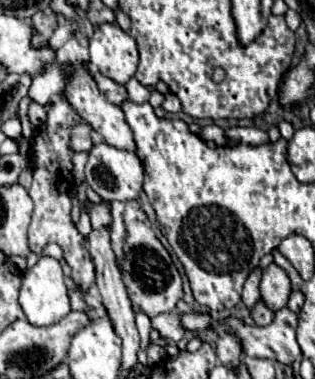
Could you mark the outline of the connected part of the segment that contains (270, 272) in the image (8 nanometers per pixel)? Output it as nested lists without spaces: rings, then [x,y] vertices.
[[[271,263],[265,271],[263,271],[263,279],[261,279],[261,299],[265,301],[265,305],[271,311],[279,311],[287,305],[291,295],[291,283],[289,277],[285,275],[285,271],[281,267],[277,267],[275,263]]]

